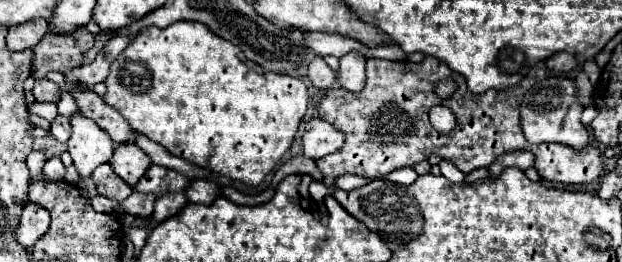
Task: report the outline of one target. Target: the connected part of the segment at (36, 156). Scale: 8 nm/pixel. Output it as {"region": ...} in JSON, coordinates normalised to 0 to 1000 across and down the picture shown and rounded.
{"region":[[[51,576],[51,584],[45,592],[45,645],[48,645],[48,691],[55,691],[55,683],[64,683],[71,622],[74,622],[74,599],[71,599],[71,584],[68,584],[68,576]]]}

